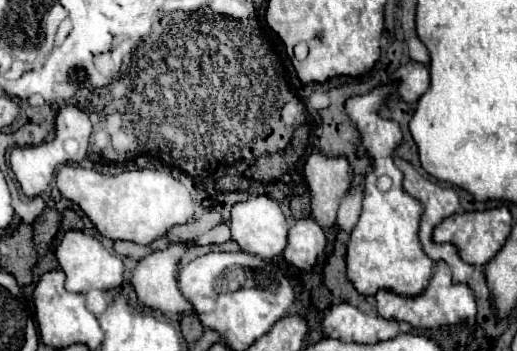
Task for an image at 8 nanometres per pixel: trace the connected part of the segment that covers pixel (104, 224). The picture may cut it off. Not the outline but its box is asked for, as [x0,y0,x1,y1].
[57,166,193,244]

